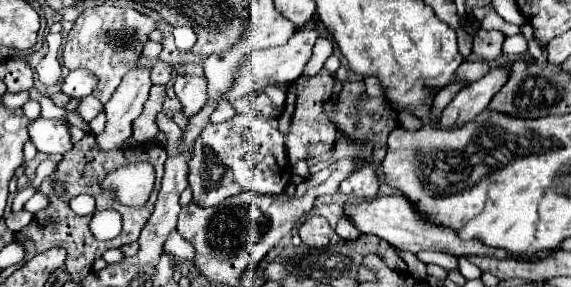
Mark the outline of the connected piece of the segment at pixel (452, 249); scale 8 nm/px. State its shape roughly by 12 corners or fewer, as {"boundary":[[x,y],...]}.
{"boundary":[[402,195],[346,203],[360,233],[394,247],[492,255],[478,241],[424,221]]}

